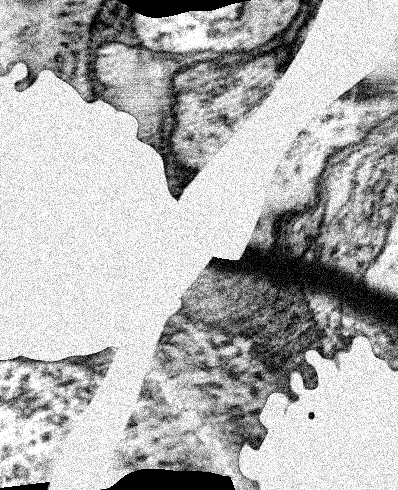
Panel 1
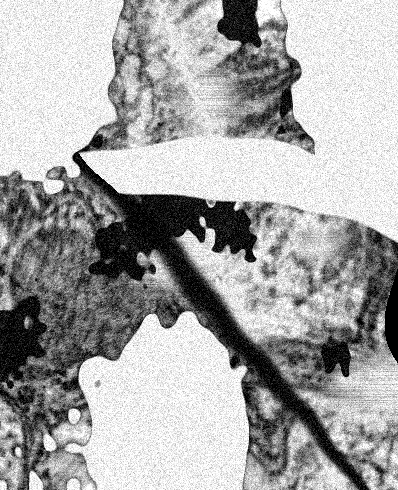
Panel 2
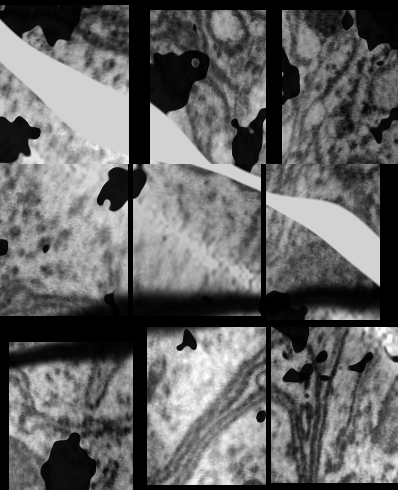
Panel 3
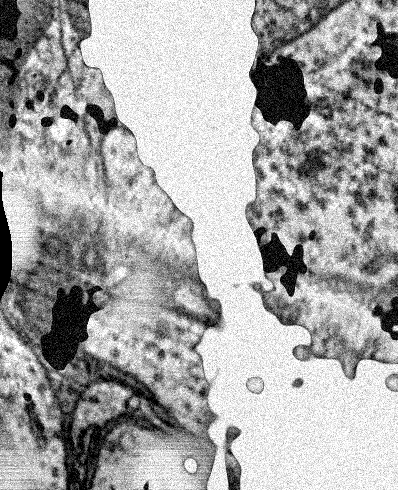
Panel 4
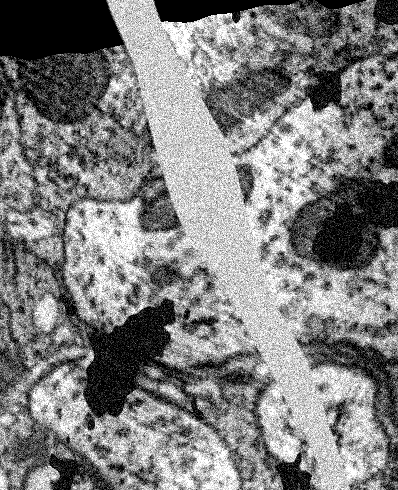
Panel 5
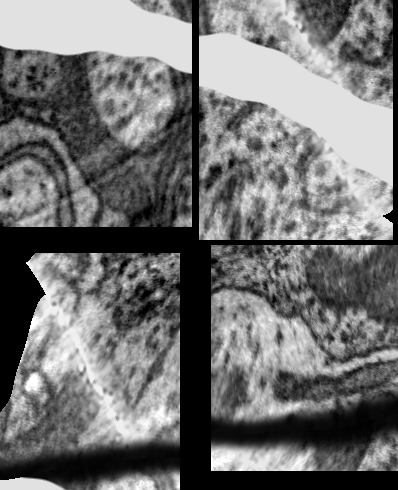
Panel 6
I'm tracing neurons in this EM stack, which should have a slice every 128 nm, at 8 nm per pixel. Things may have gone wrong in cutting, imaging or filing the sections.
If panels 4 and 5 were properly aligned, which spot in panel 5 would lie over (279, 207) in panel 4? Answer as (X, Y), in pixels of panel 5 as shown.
(295, 268)

